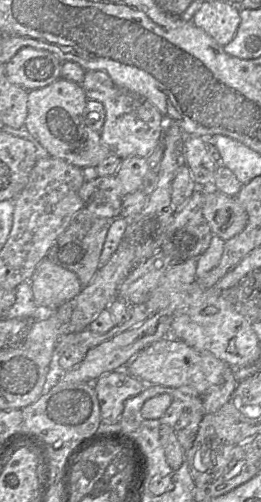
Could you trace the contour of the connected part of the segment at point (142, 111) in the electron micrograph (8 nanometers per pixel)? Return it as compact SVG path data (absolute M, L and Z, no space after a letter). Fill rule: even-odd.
M85 71L81 86L88 99L102 103L105 108L105 121L100 136L102 143L109 149L111 154L118 156L120 159L132 156L147 158L162 139L166 122L165 117L160 113L157 107L145 97L115 84L104 71Z

